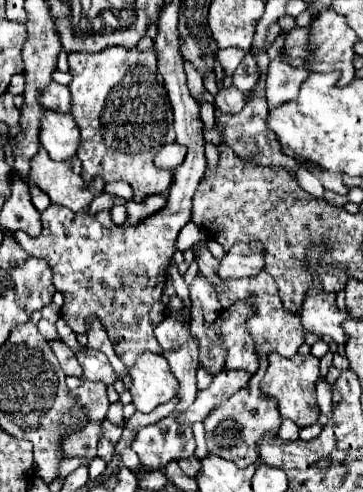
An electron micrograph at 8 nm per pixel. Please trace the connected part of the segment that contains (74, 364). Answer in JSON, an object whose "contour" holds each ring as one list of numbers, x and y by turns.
{"contour":[[50,341,50,347,56,353,56,357,58,357,58,361,60,361,66,375,76,375,76,377,82,375,82,367,80,367,80,363,78,363,72,349,68,349,62,341]]}

